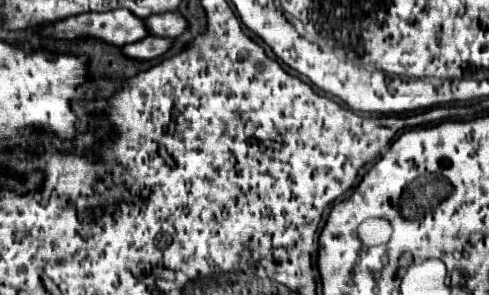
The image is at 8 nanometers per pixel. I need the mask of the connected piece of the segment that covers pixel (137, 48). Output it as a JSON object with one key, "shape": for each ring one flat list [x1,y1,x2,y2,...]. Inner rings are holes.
{"shape":[[147,35,145,39,137,41,137,43,129,43,123,47,123,53,127,57,139,59,139,61,147,61,147,59,157,59,161,55,165,55,169,49,173,47,173,39,169,37,155,37,155,35]]}

